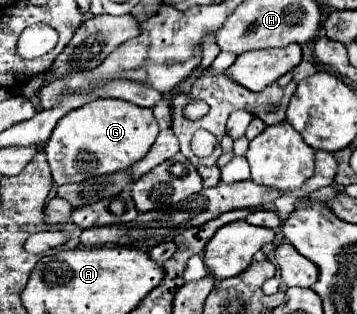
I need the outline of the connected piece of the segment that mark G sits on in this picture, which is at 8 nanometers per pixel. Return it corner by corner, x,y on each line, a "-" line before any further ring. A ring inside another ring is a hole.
94,100
86,106
68,112
52,130
44,148
52,170
54,184
84,182
92,176
126,170
142,160
158,136
158,122
148,108
140,108
124,100

